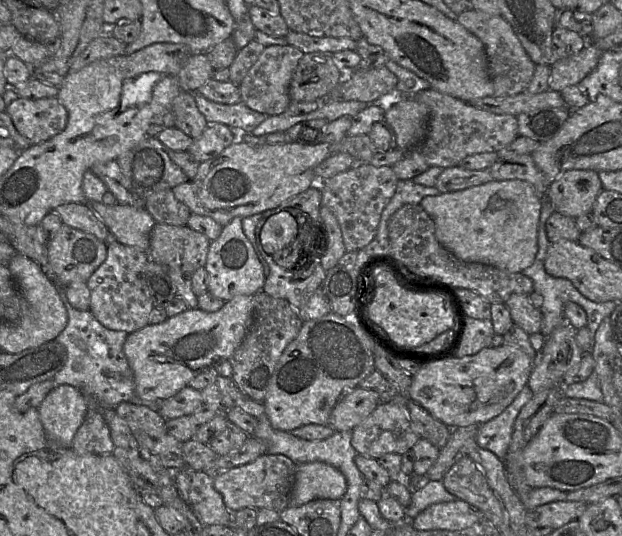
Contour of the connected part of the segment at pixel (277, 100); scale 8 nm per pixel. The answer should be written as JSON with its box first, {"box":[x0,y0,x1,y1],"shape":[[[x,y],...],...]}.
{"box":[238,44,304,116],"shape":[[[288,44],[266,46],[238,86],[240,102],[267,116],[284,113],[291,102],[289,96],[290,82],[303,55],[304,53],[300,49]]]}

